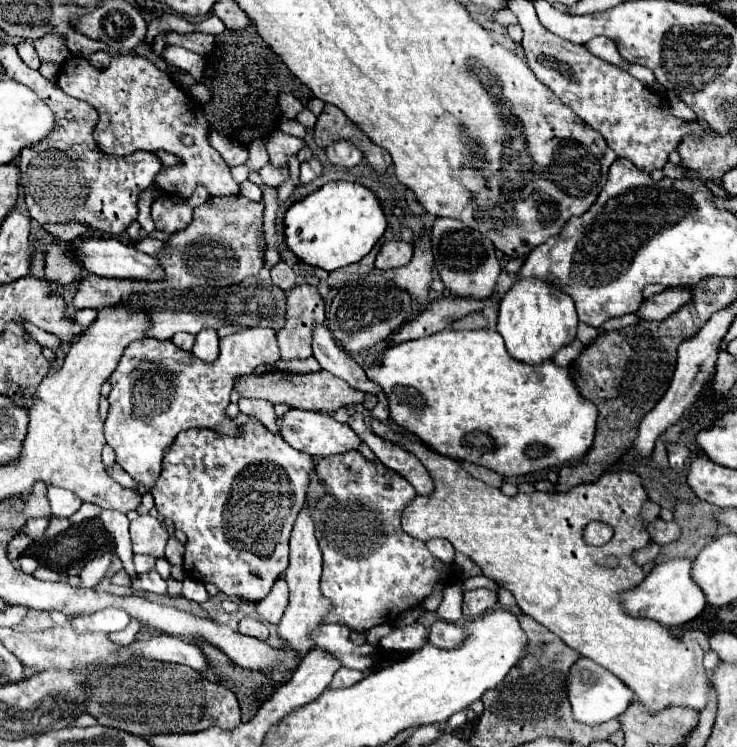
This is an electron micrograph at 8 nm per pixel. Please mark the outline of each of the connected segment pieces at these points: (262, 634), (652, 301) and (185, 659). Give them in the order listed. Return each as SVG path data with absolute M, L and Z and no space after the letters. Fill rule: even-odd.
M254 617L240 619L238 631L242 635L250 635L250 637L256 637L256 639L268 639L268 627L266 627L266 623L262 623L262 621L254 619Z
M666 289L660 295L654 295L644 301L644 307L640 307L638 315L644 321L664 321L672 313L676 313L680 307L688 305L692 301L690 289Z
M158 635L154 639L148 639L148 643L132 643L124 655L118 657L118 661L130 659L132 655L144 655L146 659L158 659L158 661L170 661L170 663L182 663L188 665L196 671L206 671L208 669L208 659L202 651L200 645L196 643L186 643L178 637L170 635Z

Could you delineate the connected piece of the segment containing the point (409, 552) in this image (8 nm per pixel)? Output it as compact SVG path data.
M350 451L344 455L322 457L316 461L314 469L326 483L326 497L316 507L316 537L324 555L324 571L322 571L322 595L332 603L332 613L326 615L324 623L346 625L350 631L368 631L376 625L384 625L398 617L402 611L410 607L418 607L424 597L432 593L436 581L450 581L454 569L436 559L424 541L410 537L402 531L400 517L402 511L416 497L414 487L400 477L398 473L386 469L380 461L372 463L364 459L358 451Z

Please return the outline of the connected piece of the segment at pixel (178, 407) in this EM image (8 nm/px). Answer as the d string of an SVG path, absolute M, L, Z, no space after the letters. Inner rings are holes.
M264 327L222 337L220 355L212 363L200 361L194 353L176 347L172 341L148 337L130 343L110 377L110 411L104 423L104 435L116 453L116 461L154 461L154 477L158 479L164 453L180 431L206 427L222 435L242 435L242 425L236 425L226 415L230 391L238 377L250 375L258 365L274 359L278 359L276 337L272 329Z

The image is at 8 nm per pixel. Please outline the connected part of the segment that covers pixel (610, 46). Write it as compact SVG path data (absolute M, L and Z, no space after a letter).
M606 37L590 39L590 41L588 41L588 47L590 47L590 51L592 51L594 55L598 55L598 57L602 57L602 59L606 59L606 61L610 61L610 63L622 67L622 69L628 69L628 67L632 65L632 63L624 61L624 57L618 55L620 51L618 51L616 43L610 41L610 39L606 39Z

